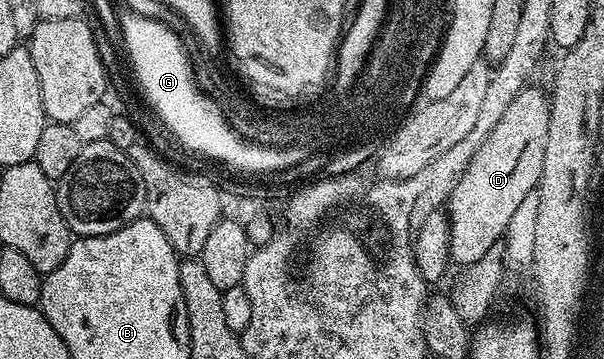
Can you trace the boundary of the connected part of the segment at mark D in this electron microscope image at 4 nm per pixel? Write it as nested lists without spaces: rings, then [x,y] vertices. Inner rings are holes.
[[[535,84],[527,85],[512,100],[508,106],[508,112],[500,116],[500,124],[492,128],[492,132],[480,144],[476,156],[468,164],[468,168],[460,176],[460,180],[454,186],[448,199],[450,206],[450,218],[448,217],[448,258],[451,263],[459,262],[462,268],[481,263],[486,253],[494,245],[503,241],[508,220],[516,213],[516,208],[520,208],[524,196],[533,193],[539,186],[541,172],[544,168],[545,141],[548,140],[551,99],[547,91],[541,90]]]

